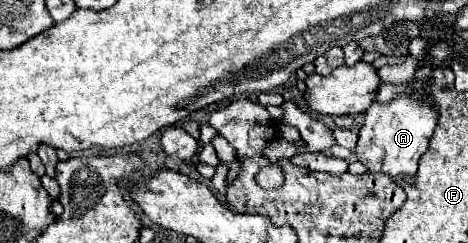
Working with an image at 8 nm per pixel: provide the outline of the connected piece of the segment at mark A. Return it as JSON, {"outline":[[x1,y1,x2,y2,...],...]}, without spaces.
{"outline":[[420,81,412,87,410,93,396,97,392,103,372,103,366,111,366,121,360,129,360,137,356,143,356,157,368,169,368,173,386,173,392,179,402,177,404,183,414,185,414,175,418,171,418,159,428,147,428,141,434,133,438,113,432,109,430,101,418,101,412,93,422,93,426,81]]}

